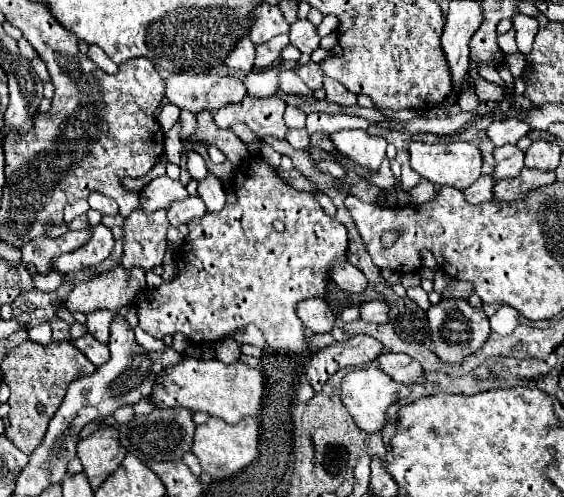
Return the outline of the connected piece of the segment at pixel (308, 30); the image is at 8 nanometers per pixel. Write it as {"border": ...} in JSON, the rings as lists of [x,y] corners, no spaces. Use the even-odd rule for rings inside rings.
{"border":[[[307,19],[293,23],[289,37],[291,37],[291,45],[295,45],[301,53],[309,53],[309,55],[319,47],[319,41],[321,41],[317,27]],[[295,39],[301,39],[301,43],[295,43]]]}

